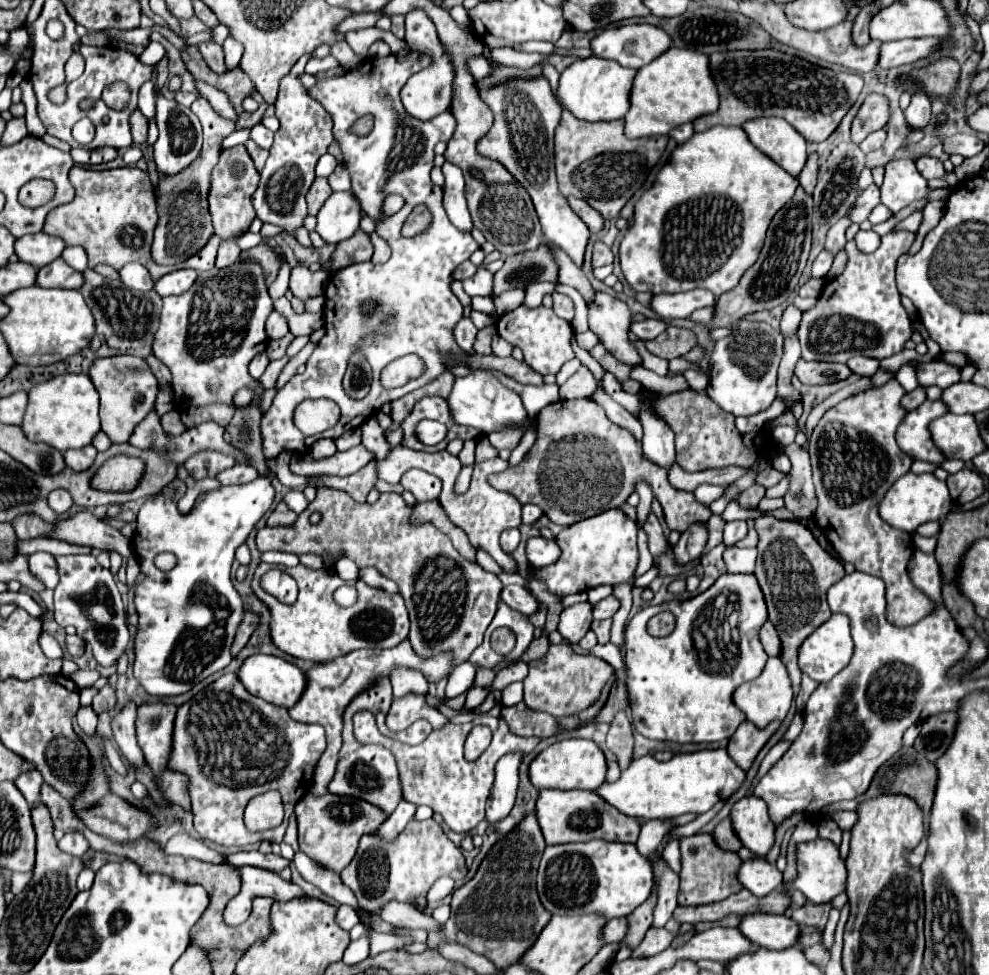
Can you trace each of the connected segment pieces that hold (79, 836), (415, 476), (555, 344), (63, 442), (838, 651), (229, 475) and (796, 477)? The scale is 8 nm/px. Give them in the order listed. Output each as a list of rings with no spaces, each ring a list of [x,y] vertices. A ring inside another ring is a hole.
[[[67,833],[61,841],[59,841],[59,847],[69,853],[69,855],[75,855],[75,857],[81,857],[87,853],[89,849],[89,843],[87,839],[83,837],[83,833]]]
[[[411,469],[401,477],[401,485],[415,495],[415,499],[421,501],[435,501],[441,493],[441,481],[437,481],[435,475],[429,475],[421,469]]]
[[[519,305],[515,311],[499,317],[497,333],[511,345],[517,345],[525,355],[525,363],[531,365],[531,369],[535,369],[541,375],[549,375],[549,373],[557,375],[561,365],[575,357],[569,343],[569,337],[573,333],[571,325],[565,319],[557,317],[553,309],[547,309],[547,307],[527,309],[525,305]]]
[[[67,373],[35,385],[29,391],[29,405],[21,429],[25,431],[29,441],[47,443],[61,453],[65,453],[67,449],[83,449],[91,445],[93,437],[101,431],[101,425],[99,393],[89,375]]]
[[[831,615],[801,645],[799,665],[811,679],[825,683],[843,671],[853,657],[853,639],[849,633],[849,617]]]
[[[233,465],[231,469],[225,469],[217,475],[217,479],[223,485],[243,485],[243,483],[251,483],[259,477],[259,471],[251,465]]]
[[[797,443],[785,447],[787,457],[791,459],[791,487],[785,495],[785,509],[799,519],[811,519],[817,511],[817,495],[811,481],[809,453]]]

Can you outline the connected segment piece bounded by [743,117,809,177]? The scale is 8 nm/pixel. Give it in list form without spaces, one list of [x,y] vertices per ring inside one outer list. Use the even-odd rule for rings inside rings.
[[[765,117],[743,125],[751,143],[771,157],[789,175],[799,177],[807,163],[805,139],[781,117]]]

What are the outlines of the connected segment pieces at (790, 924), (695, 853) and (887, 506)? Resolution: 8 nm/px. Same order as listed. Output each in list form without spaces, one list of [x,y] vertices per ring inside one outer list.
[[[767,913],[743,917],[739,929],[755,945],[773,949],[773,951],[795,947],[801,935],[797,921],[785,915],[767,915]]]
[[[695,833],[691,837],[679,839],[681,847],[681,889],[679,889],[679,905],[705,905],[721,901],[733,893],[739,893],[743,885],[737,879],[737,871],[741,867],[741,857],[733,851],[721,849],[711,833]]]
[[[911,471],[893,483],[893,487],[887,491],[885,499],[879,505],[881,517],[891,527],[907,531],[907,533],[913,533],[919,525],[923,525],[927,521],[943,521],[943,517],[947,517],[951,513],[951,509],[953,509],[953,499],[949,495],[945,481],[939,481],[933,473],[915,475]]]

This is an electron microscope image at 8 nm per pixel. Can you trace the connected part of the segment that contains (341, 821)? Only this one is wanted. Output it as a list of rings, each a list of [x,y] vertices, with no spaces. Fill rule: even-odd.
[[[307,793],[295,807],[297,823],[299,823],[299,847],[305,855],[317,861],[321,867],[341,873],[353,859],[359,839],[367,833],[373,833],[381,821],[385,821],[385,813],[367,801],[357,797],[341,797],[341,795],[323,795],[313,797]]]

